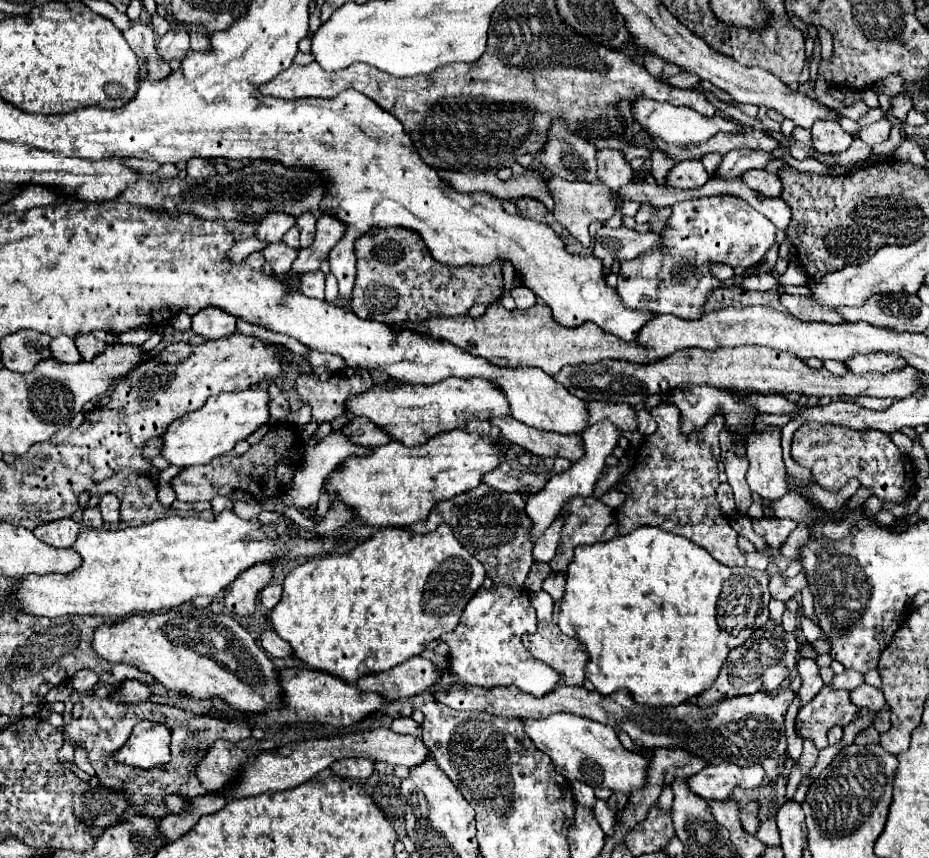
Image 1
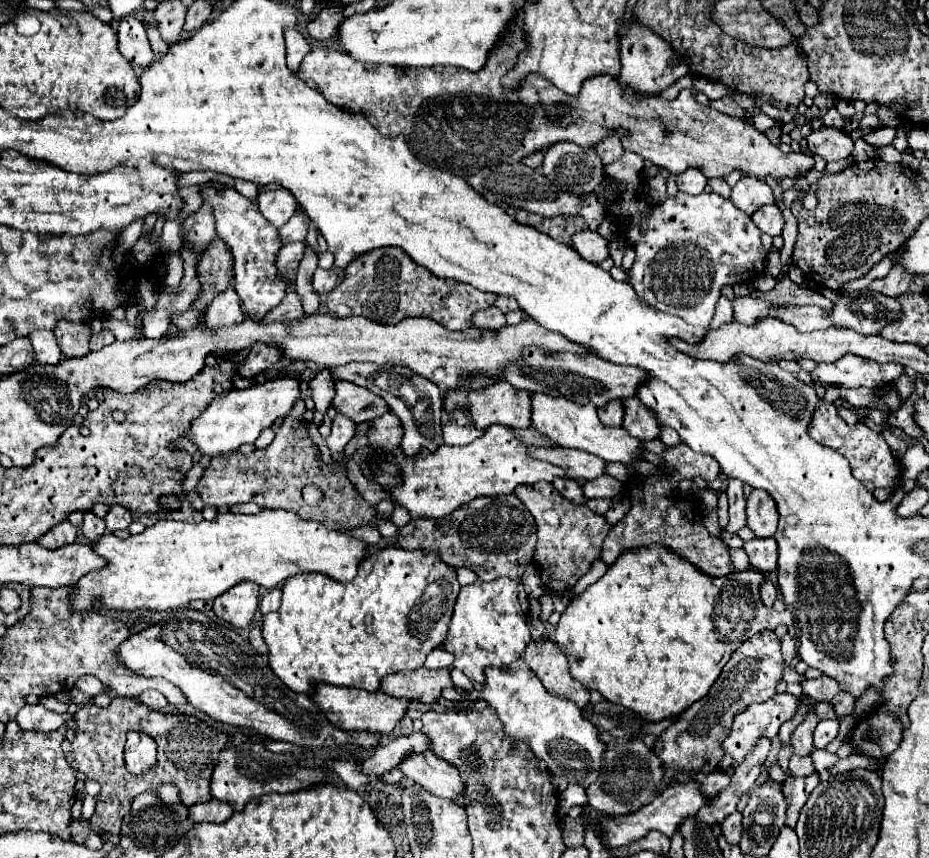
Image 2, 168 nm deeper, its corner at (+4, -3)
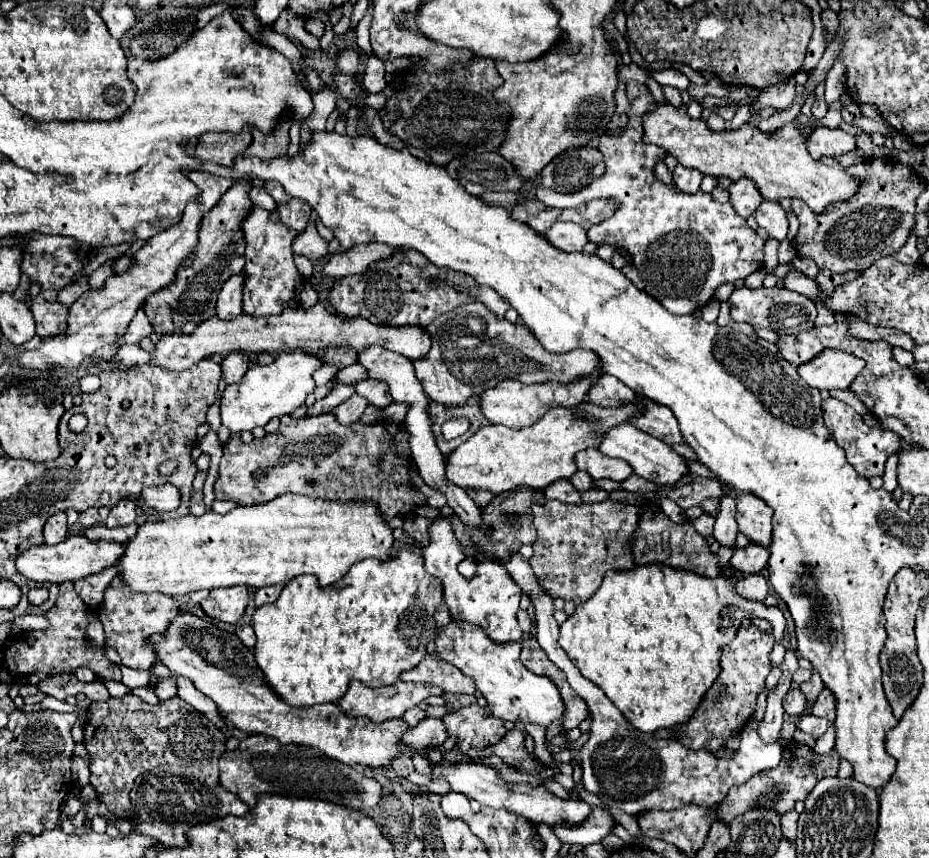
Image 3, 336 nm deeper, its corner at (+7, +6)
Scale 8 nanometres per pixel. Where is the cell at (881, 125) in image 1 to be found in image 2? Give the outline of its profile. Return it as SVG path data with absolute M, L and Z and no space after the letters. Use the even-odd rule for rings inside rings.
M858 137L854 141L854 151L852 151L852 159L854 161L868 161L868 159L874 159L876 157L876 151L874 151L874 145L866 143L862 137Z

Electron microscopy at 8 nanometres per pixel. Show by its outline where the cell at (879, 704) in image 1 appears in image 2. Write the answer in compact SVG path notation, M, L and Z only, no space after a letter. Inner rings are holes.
M840 691L834 699L832 699L834 707L836 707L836 715L842 717L842 715L850 715L854 711L854 705L856 705L856 699L850 695L850 693L844 693Z

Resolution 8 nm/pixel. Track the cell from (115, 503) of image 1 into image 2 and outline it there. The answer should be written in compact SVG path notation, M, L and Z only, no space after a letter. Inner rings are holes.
M110 505L104 521L106 521L106 529L112 533L116 529L128 529L128 525L132 523L132 517L128 515L128 509L124 509L120 505Z

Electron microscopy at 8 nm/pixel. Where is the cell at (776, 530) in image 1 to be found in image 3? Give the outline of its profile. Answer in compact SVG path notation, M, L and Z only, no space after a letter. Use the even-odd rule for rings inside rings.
M749 544L747 548L737 548L731 558L731 568L743 572L743 574L759 574L765 570L765 562L769 558L769 550Z

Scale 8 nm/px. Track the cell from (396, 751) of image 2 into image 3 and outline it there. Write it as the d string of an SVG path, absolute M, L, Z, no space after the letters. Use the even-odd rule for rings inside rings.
M425 718L419 726L409 730L409 734L405 734L405 742L409 742L409 746L443 744L447 738L449 738L447 728L443 720L437 720L437 718Z

